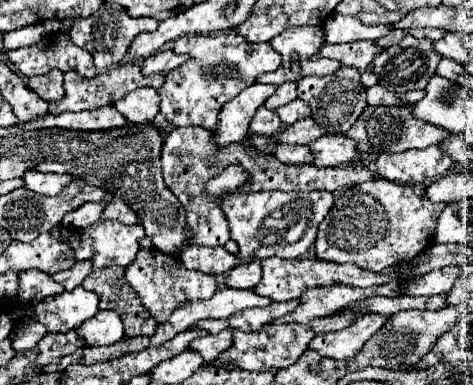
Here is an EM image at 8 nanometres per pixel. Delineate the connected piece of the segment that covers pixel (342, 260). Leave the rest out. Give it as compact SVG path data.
M373 178L353 186L335 198L333 208L319 224L315 252L319 260L335 264L357 264L363 270L381 272L403 258L413 258L431 244L437 218L445 204L435 204L423 196L425 186L395 184Z

